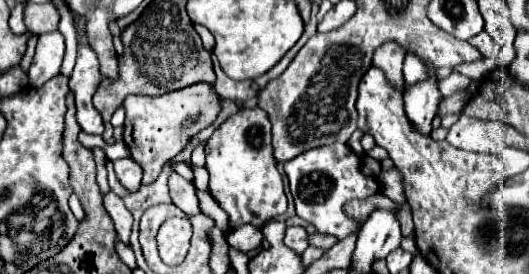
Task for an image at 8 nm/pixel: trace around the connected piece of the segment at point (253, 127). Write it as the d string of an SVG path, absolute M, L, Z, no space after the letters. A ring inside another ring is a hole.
M240 108L236 114L232 114L206 142L206 170L210 174L208 178L208 192L218 202L218 206L228 214L230 230L252 224L258 230L262 226L286 212L286 194L284 194L284 182L282 174L276 168L276 160L272 156L272 132L270 132L270 120L268 114L262 108Z

